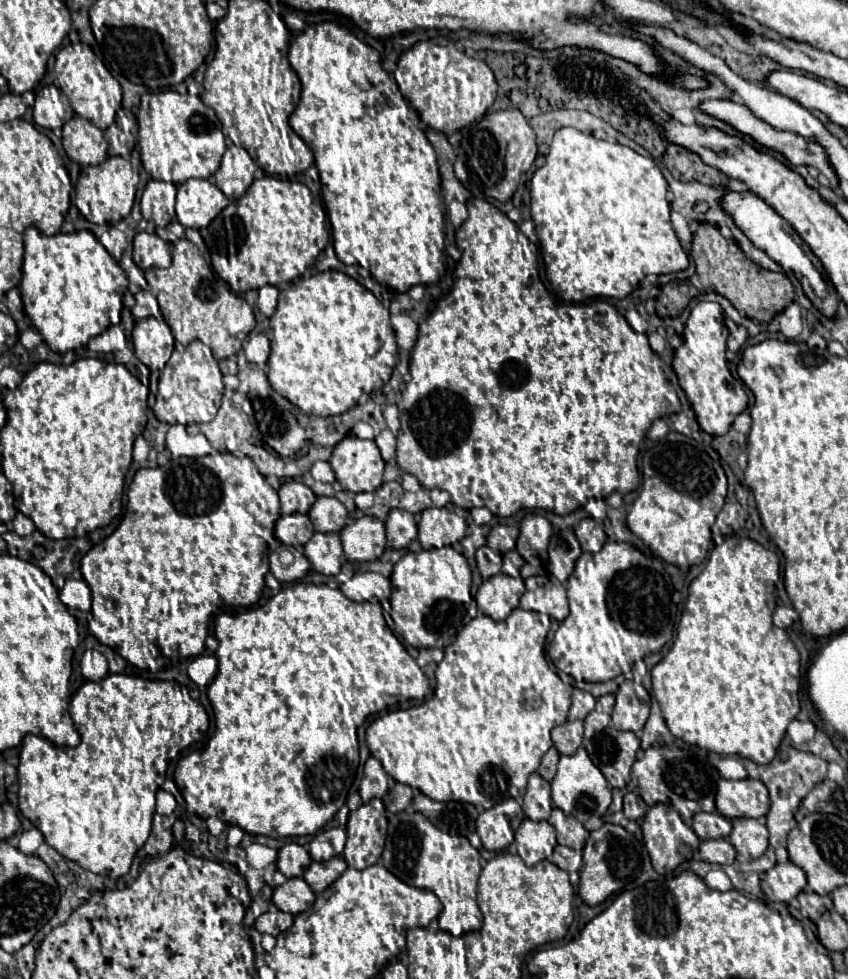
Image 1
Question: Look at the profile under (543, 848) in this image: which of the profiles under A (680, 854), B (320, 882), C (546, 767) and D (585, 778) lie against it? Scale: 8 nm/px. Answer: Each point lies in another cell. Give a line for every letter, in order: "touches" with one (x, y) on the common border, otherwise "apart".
A: apart
B: apart
C: apart
D: apart

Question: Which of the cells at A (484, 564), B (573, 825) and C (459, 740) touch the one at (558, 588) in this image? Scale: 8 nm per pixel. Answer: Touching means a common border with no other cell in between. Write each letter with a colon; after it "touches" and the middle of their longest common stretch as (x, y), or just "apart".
A: apart
B: apart
C: touches (536, 611)

